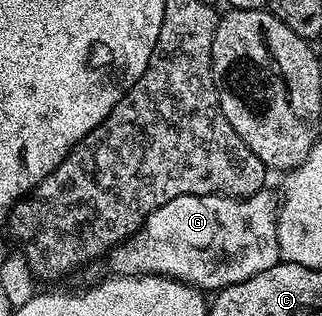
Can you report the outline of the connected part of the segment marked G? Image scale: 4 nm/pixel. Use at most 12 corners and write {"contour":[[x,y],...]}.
{"contour":[[185,195],[108,256],[206,293],[280,262],[279,196]]}

